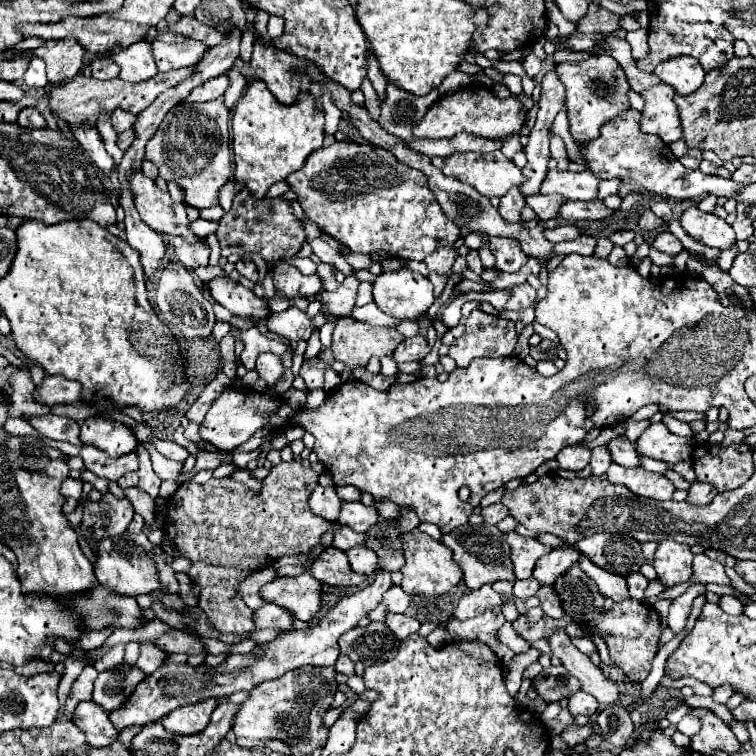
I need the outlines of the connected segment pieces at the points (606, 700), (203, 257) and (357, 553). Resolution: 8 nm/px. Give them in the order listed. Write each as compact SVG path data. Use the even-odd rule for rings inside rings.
M556 631L554 635L548 637L548 641L550 641L550 647L552 647L552 655L560 657L562 665L574 677L580 679L582 691L596 697L596 701L600 705L612 705L612 703L616 703L620 699L620 691L618 691L616 683L606 679L602 675L602 671L588 659L588 655L580 653L570 643L570 637L564 631Z
M174 237L172 245L174 245L174 255L178 257L180 263L184 263L186 269L194 271L198 267L206 267L208 265L208 257L210 257L210 247L208 245L204 245L204 243L190 245L190 243L186 243L180 237Z
M352 547L352 549L348 549L346 555L348 555L354 571L364 573L366 576L374 572L378 557L372 550L365 547Z

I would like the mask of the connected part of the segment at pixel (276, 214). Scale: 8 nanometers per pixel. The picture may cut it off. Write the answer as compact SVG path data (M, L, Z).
M242 189L232 209L220 219L220 227L216 231L216 237L222 247L222 257L228 257L232 253L260 253L264 261L276 261L280 257L292 257L300 251L302 243L306 241L302 223L296 219L290 201L284 197L272 197L272 199L256 199L246 189Z

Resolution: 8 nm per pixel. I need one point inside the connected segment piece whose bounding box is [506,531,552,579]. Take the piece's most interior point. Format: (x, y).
(525, 552)

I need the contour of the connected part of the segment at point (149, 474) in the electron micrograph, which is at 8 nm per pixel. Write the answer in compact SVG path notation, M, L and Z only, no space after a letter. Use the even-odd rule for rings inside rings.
M138 447L138 459L140 459L140 469L138 469L140 481L138 481L138 487L142 491L146 491L152 499L156 499L158 497L158 489L160 489L160 479L152 471L150 457L148 457L148 453L142 447Z

